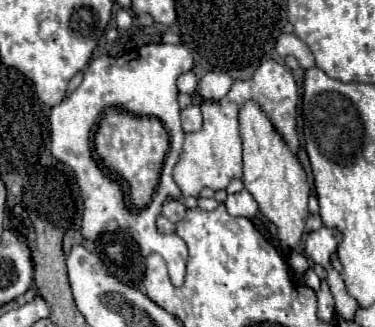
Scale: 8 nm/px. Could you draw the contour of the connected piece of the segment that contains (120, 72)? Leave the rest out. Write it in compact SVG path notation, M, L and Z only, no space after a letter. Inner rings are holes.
M146 44L142 48L130 50L122 56L98 56L84 70L82 84L60 104L56 104L50 112L50 130L52 130L52 146L50 152L56 160L66 164L72 170L72 176L78 184L78 192L84 204L82 212L82 236L86 240L98 240L104 234L116 234L128 238L138 244L138 252L142 258L156 252L168 264L168 274L174 286L180 286L186 276L186 260L188 248L186 242L176 234L162 234L156 226L156 218L160 214L162 204L168 198L180 198L180 188L172 178L172 168L178 162L180 148L184 142L184 132L180 126L180 106L178 106L178 88L176 78L182 72L192 68L192 54L188 58L188 50L184 46L174 44ZM106 108L120 108L128 114L136 116L154 116L158 118L168 134L170 134L170 152L163 162L158 188L152 202L146 208L132 210L126 200L124 182L110 174L110 170L102 170L98 160L92 154L90 136L98 126Z

